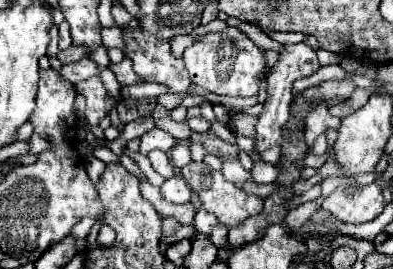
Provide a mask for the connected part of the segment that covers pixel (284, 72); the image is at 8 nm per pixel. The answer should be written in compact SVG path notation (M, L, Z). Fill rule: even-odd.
M305 43L285 45L285 51L281 53L277 65L271 69L271 75L267 77L269 79L269 91L267 91L269 95L267 95L265 107L259 115L259 121L257 121L257 149L259 149L259 155L263 161L275 165L283 157L283 153L281 153L281 129L283 129L283 123L287 123L287 119L289 119L289 107L293 101L293 95L291 95L293 81L307 77L307 75L313 75L319 67L321 65L317 61L317 55L309 45L305 45Z

